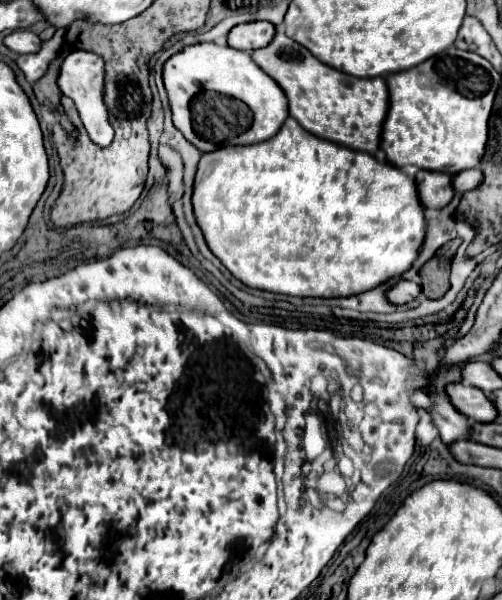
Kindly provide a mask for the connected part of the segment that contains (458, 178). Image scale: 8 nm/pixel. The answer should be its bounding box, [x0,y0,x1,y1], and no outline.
[452,169,482,193]

